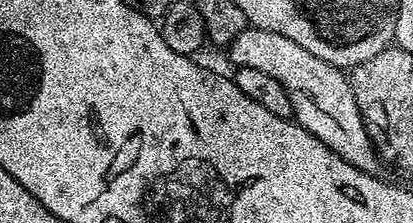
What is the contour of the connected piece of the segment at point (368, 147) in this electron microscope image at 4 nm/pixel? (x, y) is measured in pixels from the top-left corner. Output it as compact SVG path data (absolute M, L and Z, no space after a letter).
M246 27L238 37L227 46L227 53L234 61L234 66L256 67L283 83L283 91L287 91L287 99L291 99L293 117L315 139L327 143L335 155L339 155L351 167L359 167L359 171L376 174L377 168L383 165L377 147L369 137L369 130L361 117L359 107L355 103L353 89L349 78L337 66L319 59L319 55L311 55L299 43L287 39L283 35L275 35L275 31L263 31Z

